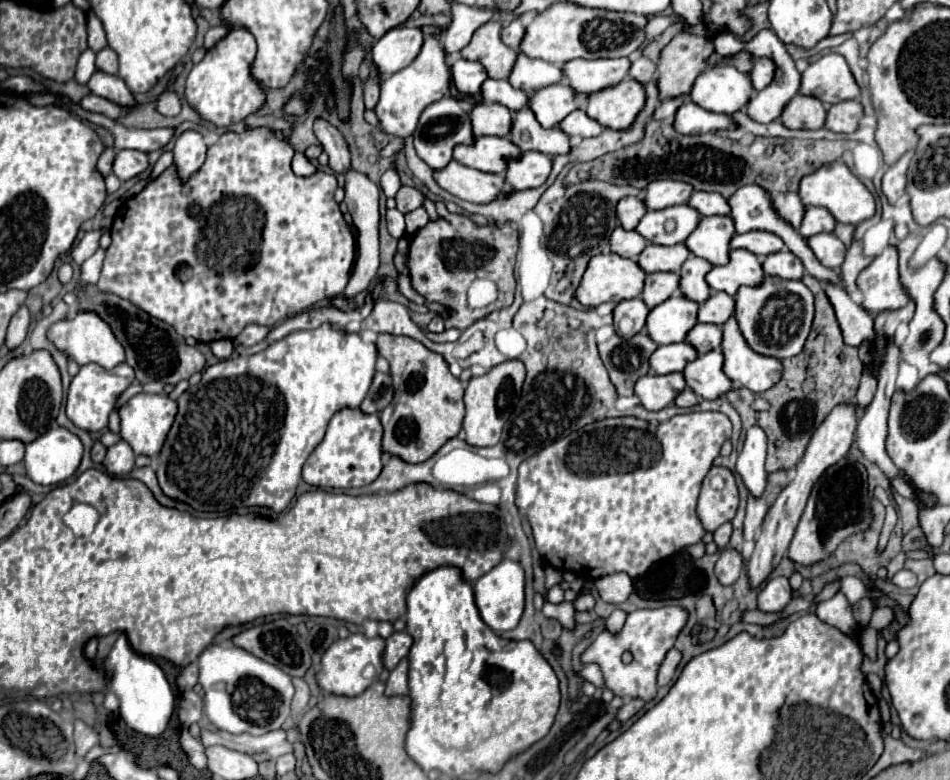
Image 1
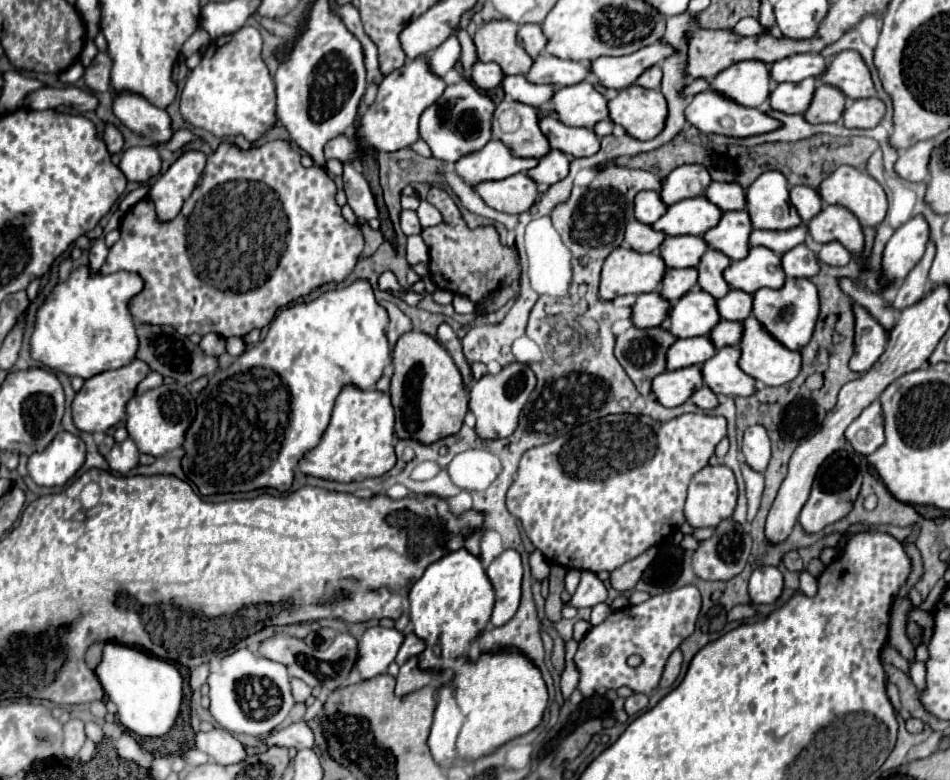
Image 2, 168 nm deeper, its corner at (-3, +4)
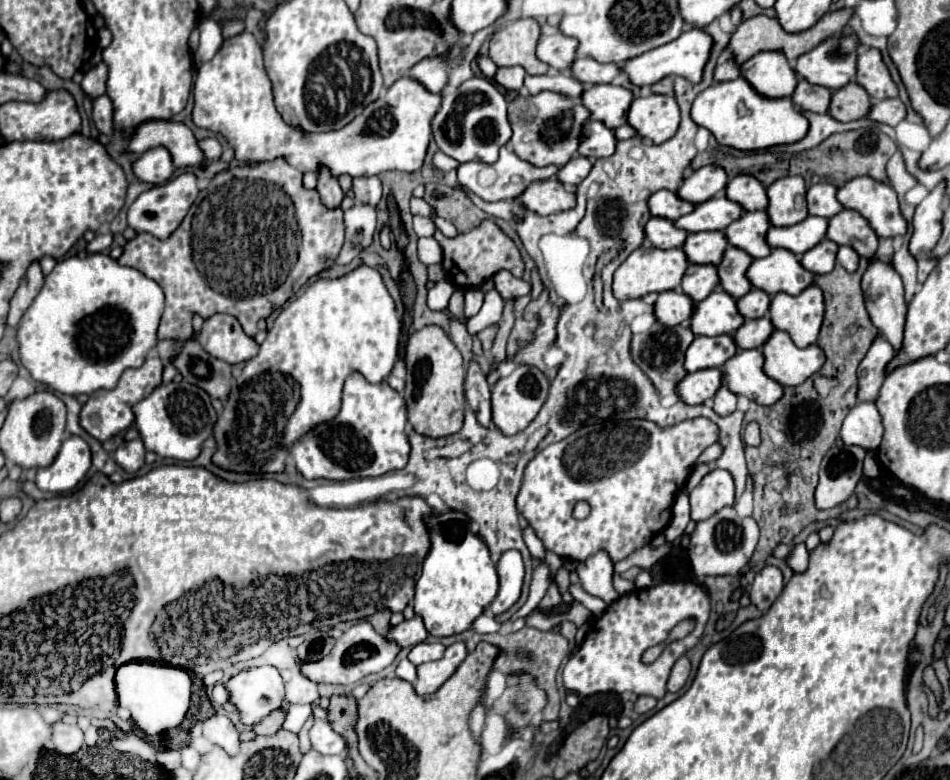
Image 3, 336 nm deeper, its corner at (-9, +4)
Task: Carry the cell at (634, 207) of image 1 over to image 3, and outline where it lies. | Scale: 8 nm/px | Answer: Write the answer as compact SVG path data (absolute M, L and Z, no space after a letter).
M656 191L650 199L648 199L648 207L650 207L650 213L654 217L664 217L664 219L678 219L686 213L690 213L694 209L692 203L688 201L682 201L676 193L672 191Z

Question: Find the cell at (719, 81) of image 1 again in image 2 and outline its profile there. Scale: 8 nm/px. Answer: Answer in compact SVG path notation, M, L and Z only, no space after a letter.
M740 61L710 81L712 89L746 107L760 107L772 91L770 67L762 61Z

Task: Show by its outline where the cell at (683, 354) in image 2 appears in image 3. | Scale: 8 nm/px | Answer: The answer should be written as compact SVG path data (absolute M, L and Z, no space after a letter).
M730 335L696 337L686 351L684 367L688 373L708 367L722 367L736 351L738 347L734 345L734 339Z

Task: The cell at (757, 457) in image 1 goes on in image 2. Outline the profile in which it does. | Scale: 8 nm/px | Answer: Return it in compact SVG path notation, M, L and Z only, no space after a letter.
M752 425L752 427L748 427L744 431L742 453L744 453L746 463L752 469L764 471L768 467L768 461L770 461L770 439L768 439L768 433L764 431L764 427Z

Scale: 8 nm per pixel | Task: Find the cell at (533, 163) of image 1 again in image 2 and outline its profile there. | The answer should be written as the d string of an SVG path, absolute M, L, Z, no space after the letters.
M552 149L544 159L540 159L538 167L528 171L528 177L536 179L540 185L554 185L562 181L570 171L570 157L558 149Z

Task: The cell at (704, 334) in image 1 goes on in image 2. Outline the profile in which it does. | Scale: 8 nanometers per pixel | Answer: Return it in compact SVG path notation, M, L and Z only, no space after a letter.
M722 319L722 321L712 329L710 339L712 339L712 343L714 343L718 349L722 349L722 347L726 347L726 345L738 345L740 339L742 339L742 331L744 331L742 323Z

